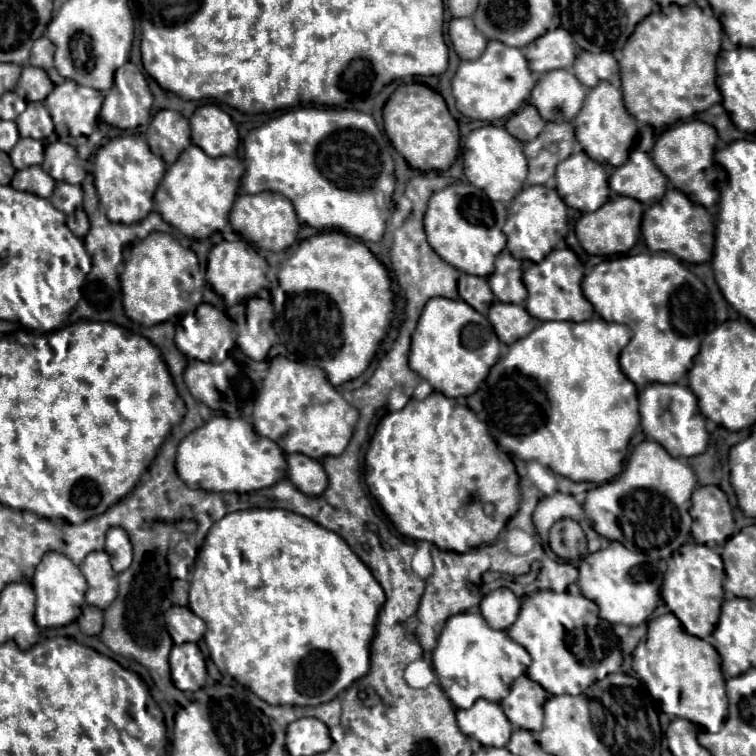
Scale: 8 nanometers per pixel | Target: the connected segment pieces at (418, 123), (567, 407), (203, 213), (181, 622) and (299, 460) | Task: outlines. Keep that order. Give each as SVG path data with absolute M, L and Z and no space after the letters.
M420 83L400 85L390 95L384 105L384 131L408 165L420 171L446 171L458 155L458 123L450 115L442 95Z
M592 319L582 323L544 321L528 337L522 337L514 345L510 345L508 355L496 367L500 373L508 369L508 373L524 373L524 377L536 377L536 381L544 385L544 393L548 393L548 405L552 405L552 409L548 409L548 417L556 417L556 429L560 429L560 441L564 441L564 449L560 449L558 461L548 461L548 457L540 457L540 463L550 467L554 473L572 481L602 483L610 481L622 471L630 437L640 423L636 385L628 381L618 363L618 355L628 341L630 329L626 325L608 323L604 319Z
M190 145L174 165L168 167L164 181L156 189L154 211L164 217L174 229L192 239L206 239L214 231L222 231L228 223L228 213L236 199L244 163L234 157L208 157L200 147Z
M170 607L166 613L166 629L172 635L174 643L182 645L186 641L200 641L206 623L188 607Z
M302 453L288 455L288 479L306 495L320 495L328 485L322 463L312 461Z

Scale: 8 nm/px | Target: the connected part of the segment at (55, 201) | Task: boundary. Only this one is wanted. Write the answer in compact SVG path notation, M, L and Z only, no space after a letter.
M56 183L56 189L50 197L52 205L64 213L72 213L76 207L82 205L82 187L80 185L68 185L68 183Z

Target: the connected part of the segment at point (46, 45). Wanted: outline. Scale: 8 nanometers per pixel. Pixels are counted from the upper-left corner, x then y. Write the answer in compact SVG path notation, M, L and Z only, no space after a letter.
M48 37L36 39L30 51L30 65L48 71L54 65L54 51L56 47L52 45L52 41L48 41Z

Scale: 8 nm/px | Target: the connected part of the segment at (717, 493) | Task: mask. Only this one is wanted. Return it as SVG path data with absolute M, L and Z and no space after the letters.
M716 485L698 487L692 493L692 537L708 547L724 545L734 535L732 507Z

